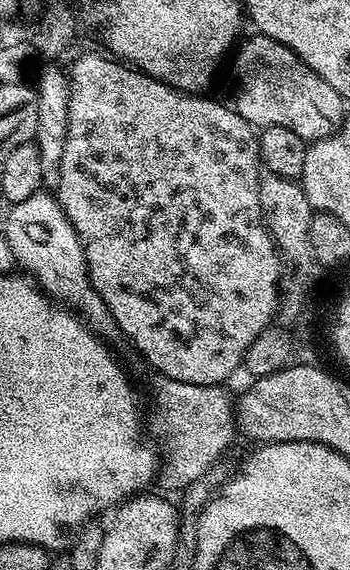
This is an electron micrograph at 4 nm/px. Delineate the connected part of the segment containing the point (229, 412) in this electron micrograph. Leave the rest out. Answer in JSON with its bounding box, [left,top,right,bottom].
[152,377,237,490]

